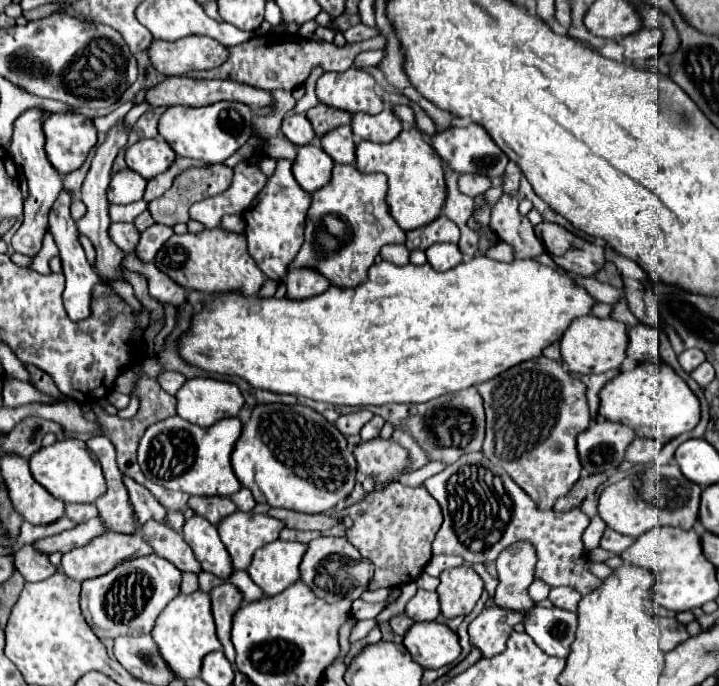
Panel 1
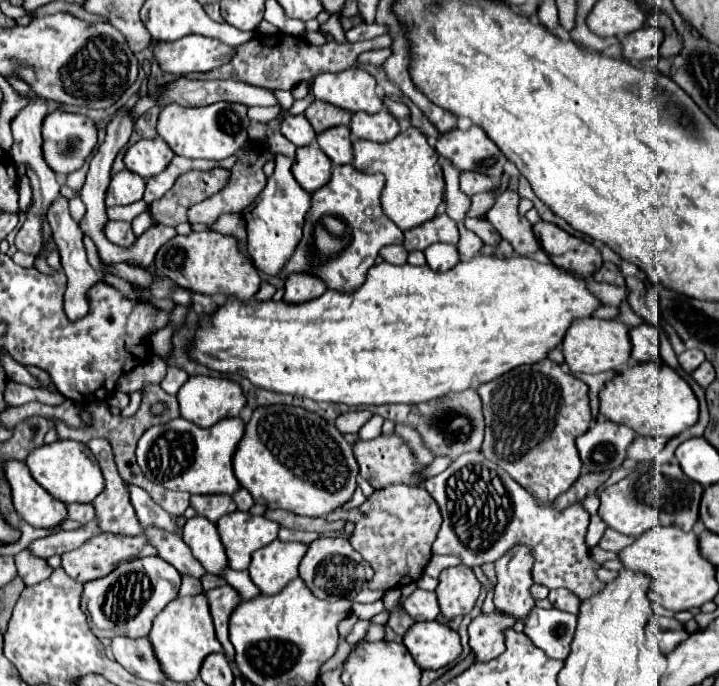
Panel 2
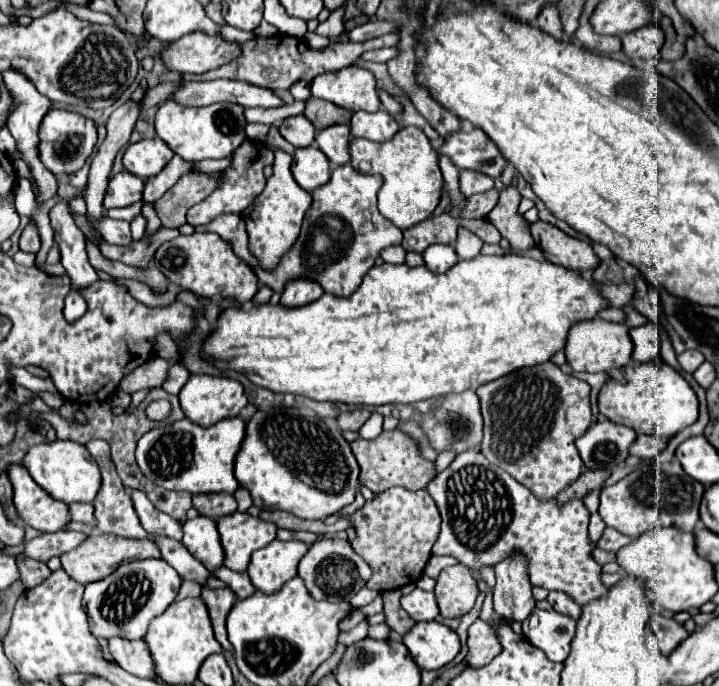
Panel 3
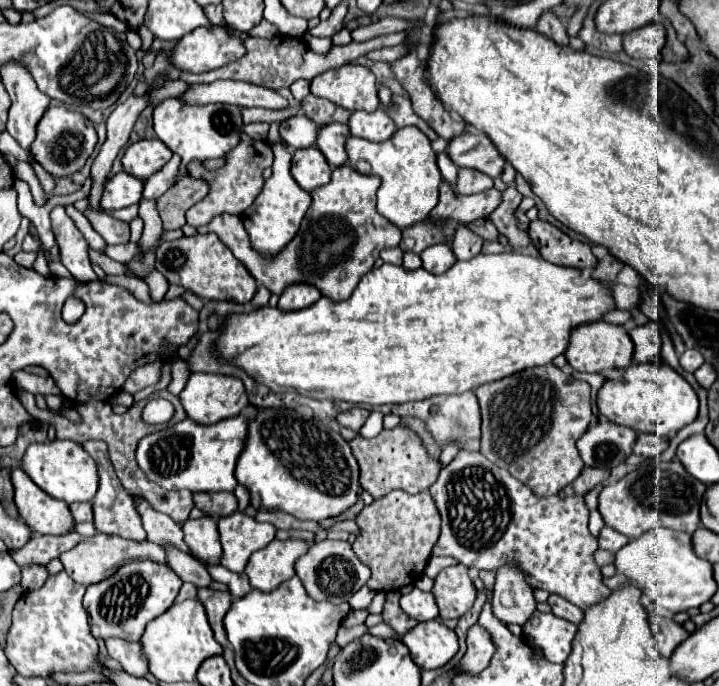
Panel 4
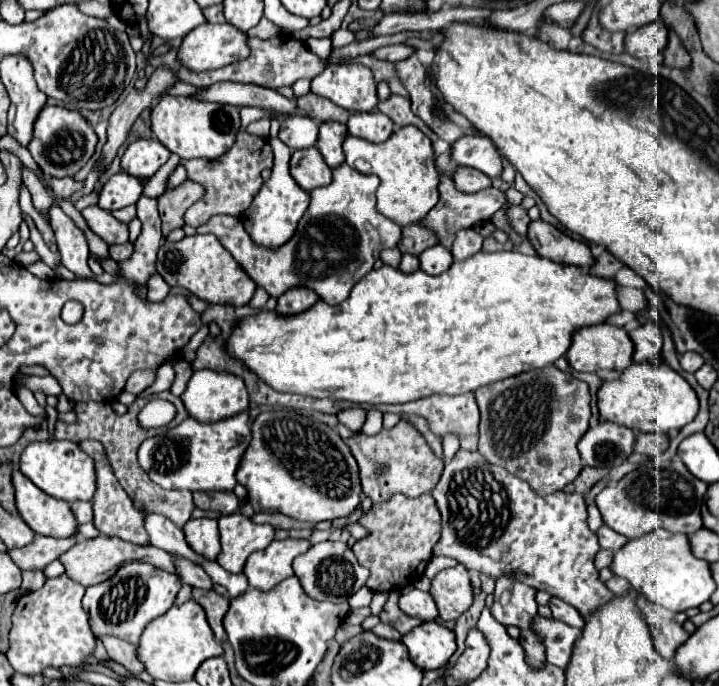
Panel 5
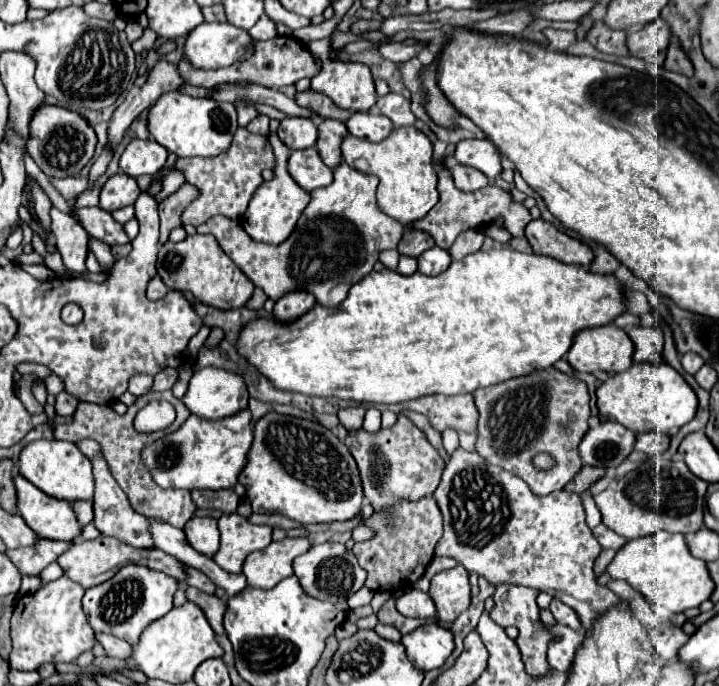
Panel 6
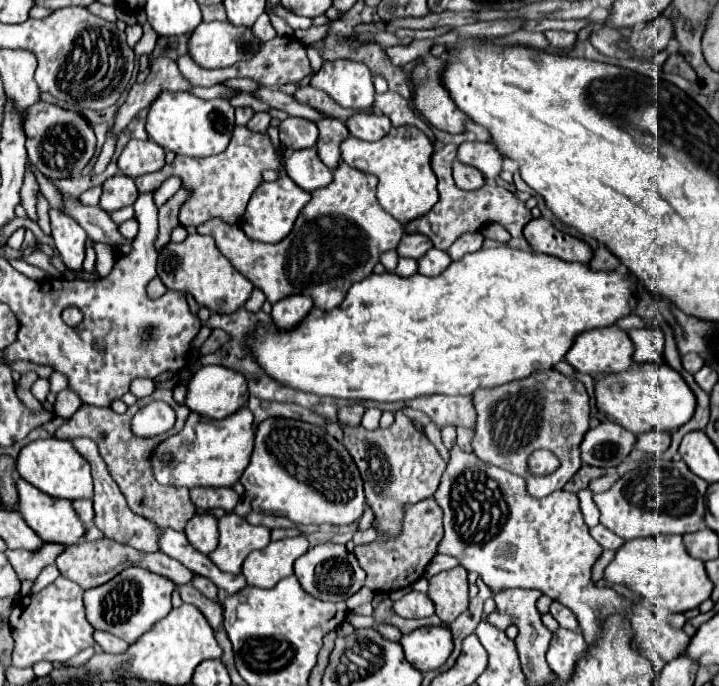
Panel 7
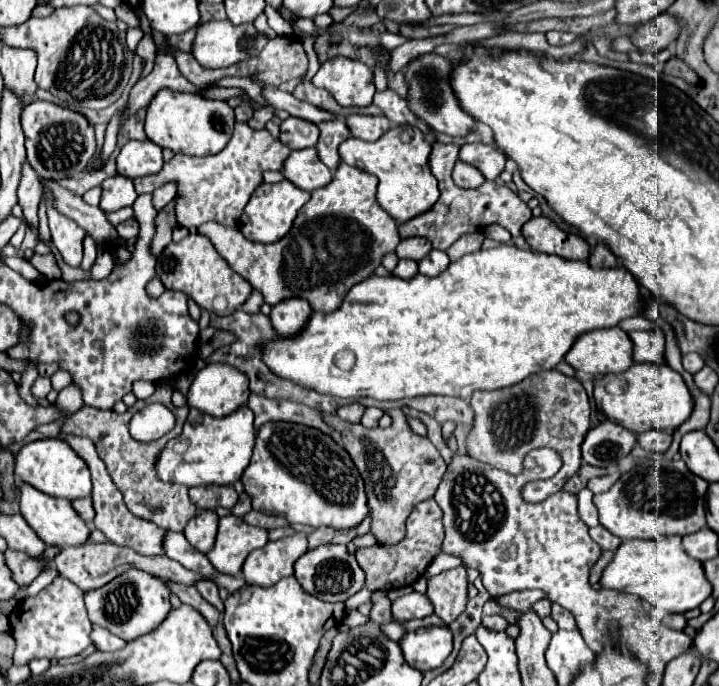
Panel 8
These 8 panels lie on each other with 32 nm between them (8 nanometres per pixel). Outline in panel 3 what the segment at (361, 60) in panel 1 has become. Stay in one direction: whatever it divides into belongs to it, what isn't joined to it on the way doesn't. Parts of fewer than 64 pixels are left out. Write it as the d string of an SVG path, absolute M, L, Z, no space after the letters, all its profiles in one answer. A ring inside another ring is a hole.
M380 48L380 50L370 50L364 52L362 60L370 60L370 62L388 62L390 58L394 58L398 54L396 48Z

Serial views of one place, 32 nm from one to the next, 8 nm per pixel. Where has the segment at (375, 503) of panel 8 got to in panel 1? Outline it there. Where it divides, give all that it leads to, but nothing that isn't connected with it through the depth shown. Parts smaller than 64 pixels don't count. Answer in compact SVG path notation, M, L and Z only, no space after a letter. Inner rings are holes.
M374 438L370 442L360 442L354 448L354 458L358 462L358 470L366 476L372 474L376 482L384 482L400 474L408 464L404 448L400 448L392 438Z

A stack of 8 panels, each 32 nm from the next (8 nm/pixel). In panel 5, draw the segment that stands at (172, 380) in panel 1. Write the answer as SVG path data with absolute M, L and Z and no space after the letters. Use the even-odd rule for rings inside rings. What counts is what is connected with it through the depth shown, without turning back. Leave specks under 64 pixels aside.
M178 360L176 364L174 364L174 382L172 382L172 386L170 386L170 392L174 396L180 396L182 394L182 390L184 390L184 386L188 384L188 380L190 380L190 376L192 376L192 368L190 368L190 364L188 362L184 362L184 360Z

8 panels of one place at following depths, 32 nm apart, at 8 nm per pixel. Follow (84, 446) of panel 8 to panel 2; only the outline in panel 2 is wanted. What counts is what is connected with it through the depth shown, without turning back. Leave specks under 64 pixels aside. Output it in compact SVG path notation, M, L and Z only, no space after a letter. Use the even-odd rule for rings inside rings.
M92 438L86 446L96 456L106 480L104 492L94 500L100 530L112 534L124 534L124 536L142 534L142 526L138 524L138 518L130 504L128 488L118 474L112 446L108 444L108 440L102 438Z

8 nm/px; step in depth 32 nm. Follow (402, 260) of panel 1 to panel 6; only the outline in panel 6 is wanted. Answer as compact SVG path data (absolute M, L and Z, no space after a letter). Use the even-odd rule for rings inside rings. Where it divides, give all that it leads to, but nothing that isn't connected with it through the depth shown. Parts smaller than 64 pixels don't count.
M384 250L384 252L380 254L380 262L382 262L384 266L392 268L392 270L398 266L398 260L400 260L400 252L398 252L398 250Z

